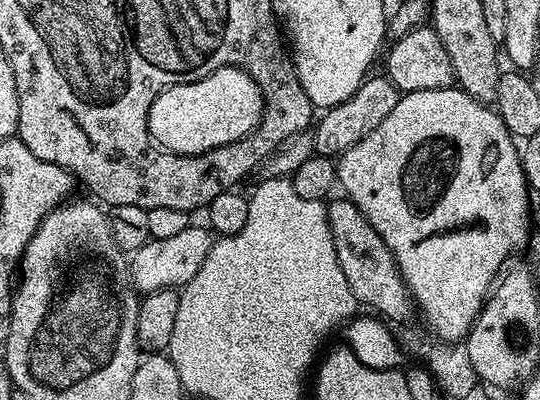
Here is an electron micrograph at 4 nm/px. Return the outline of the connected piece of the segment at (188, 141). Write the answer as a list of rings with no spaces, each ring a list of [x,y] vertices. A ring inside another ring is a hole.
[[[219,68],[197,82],[166,88],[153,102],[147,125],[151,139],[166,152],[196,156],[251,135],[263,121],[263,109],[263,95],[249,74],[239,68]]]

